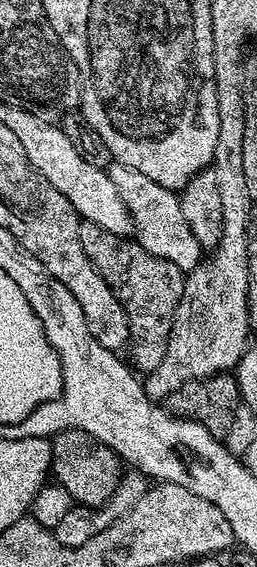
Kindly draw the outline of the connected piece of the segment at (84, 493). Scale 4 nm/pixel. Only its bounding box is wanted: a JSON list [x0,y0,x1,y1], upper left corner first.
[50,428,122,508]

